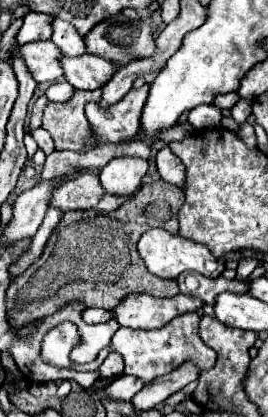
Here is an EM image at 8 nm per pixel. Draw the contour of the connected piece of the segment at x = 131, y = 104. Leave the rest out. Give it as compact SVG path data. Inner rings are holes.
M146 82L142 88L130 90L120 102L104 110L100 110L98 104L94 102L86 104L84 112L94 128L94 134L98 136L98 144L100 142L114 142L114 144L128 142L136 136L136 132L140 130L140 116L146 104L148 88L150 84Z

